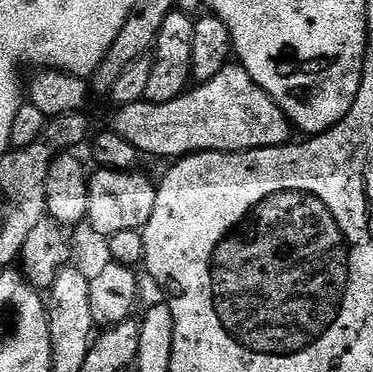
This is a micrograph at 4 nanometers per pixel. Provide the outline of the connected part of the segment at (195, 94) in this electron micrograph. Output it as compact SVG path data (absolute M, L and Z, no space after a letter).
M240 64L226 66L224 72L220 72L220 76L212 76L212 80L187 89L186 93L181 94L176 100L168 100L167 102L148 102L143 100L141 102L133 102L127 106L119 106L113 112L115 113L114 123L112 123L114 133L124 136L124 140L128 140L128 144L132 144L132 148L136 148L139 155L146 156L146 154L151 154L154 158L170 158L169 160L184 158L187 154L243 154L245 150L276 148L277 146L287 145L291 141L290 134L292 135L292 127L290 121L286 119L286 113L278 107L276 100L272 100L272 96L268 92L264 92L264 88L260 88L260 84L256 84L256 80L252 80L250 73Z

